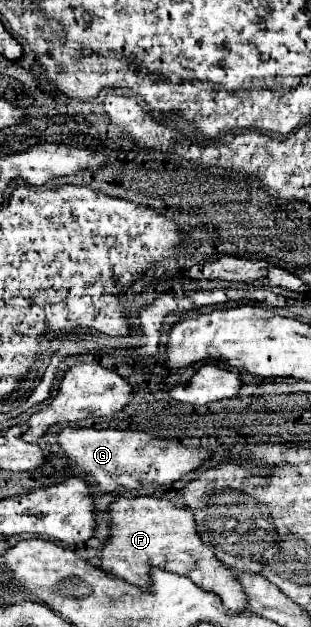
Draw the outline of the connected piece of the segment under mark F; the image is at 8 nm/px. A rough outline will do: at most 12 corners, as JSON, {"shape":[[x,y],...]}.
{"shape":[[117,497],[99,567],[137,587],[185,575],[247,609],[235,573],[167,499]]}

